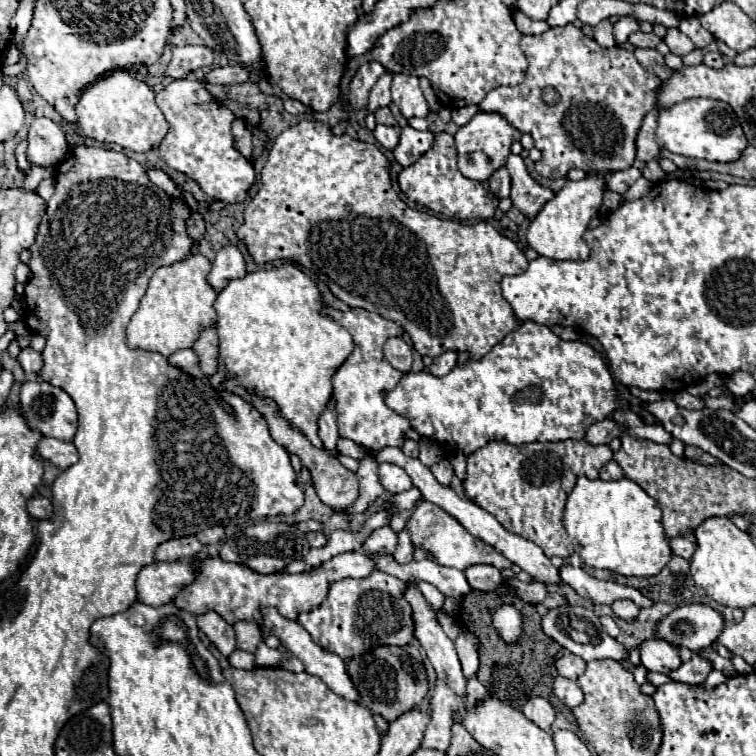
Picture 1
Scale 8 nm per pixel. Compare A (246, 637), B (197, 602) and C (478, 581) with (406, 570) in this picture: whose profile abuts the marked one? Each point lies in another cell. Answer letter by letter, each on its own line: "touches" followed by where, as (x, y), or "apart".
A: apart
B: touches (374, 560)
C: touches (467, 579)

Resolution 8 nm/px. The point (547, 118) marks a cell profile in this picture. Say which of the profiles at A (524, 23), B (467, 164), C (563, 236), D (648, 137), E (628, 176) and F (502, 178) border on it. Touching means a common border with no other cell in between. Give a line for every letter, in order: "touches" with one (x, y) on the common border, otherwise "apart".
A: touches (537, 33)
B: touches (504, 117)
C: touches (598, 172)
D: touches (637, 133)
E: touches (622, 170)
F: apart

